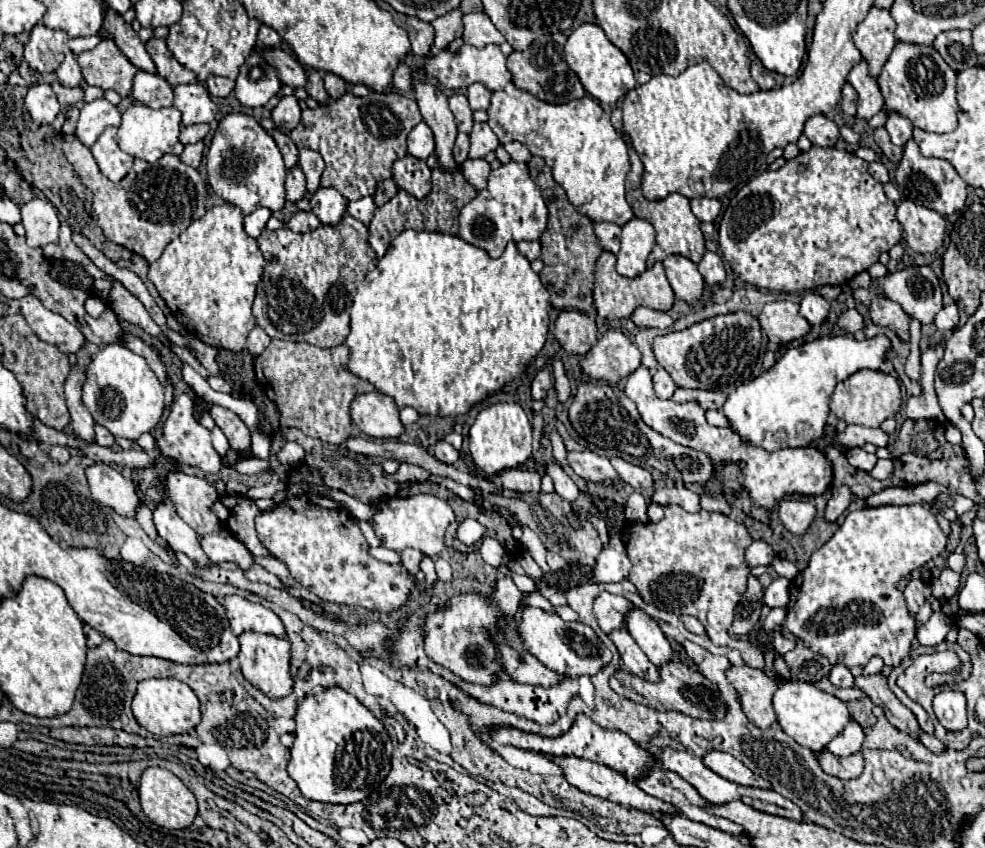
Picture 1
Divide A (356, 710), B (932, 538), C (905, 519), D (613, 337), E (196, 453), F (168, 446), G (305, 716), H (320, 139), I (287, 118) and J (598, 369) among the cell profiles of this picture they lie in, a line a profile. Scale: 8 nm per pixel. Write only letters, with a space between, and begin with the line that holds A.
A G
B C
D J
E F
H
I

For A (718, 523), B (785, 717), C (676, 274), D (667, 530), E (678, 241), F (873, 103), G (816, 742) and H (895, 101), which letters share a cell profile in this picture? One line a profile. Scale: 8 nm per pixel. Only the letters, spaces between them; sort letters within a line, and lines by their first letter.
A D
B G
C
E
F
H

